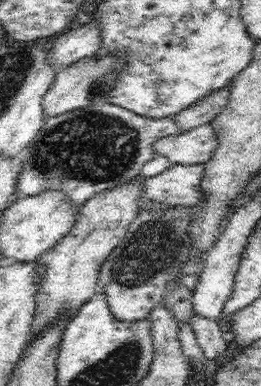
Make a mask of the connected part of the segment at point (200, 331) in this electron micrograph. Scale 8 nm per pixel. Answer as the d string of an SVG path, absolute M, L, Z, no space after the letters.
M193 313L189 324L193 328L193 334L197 336L197 342L203 349L205 358L209 361L221 360L230 353L229 342L223 338L223 332L217 321Z

